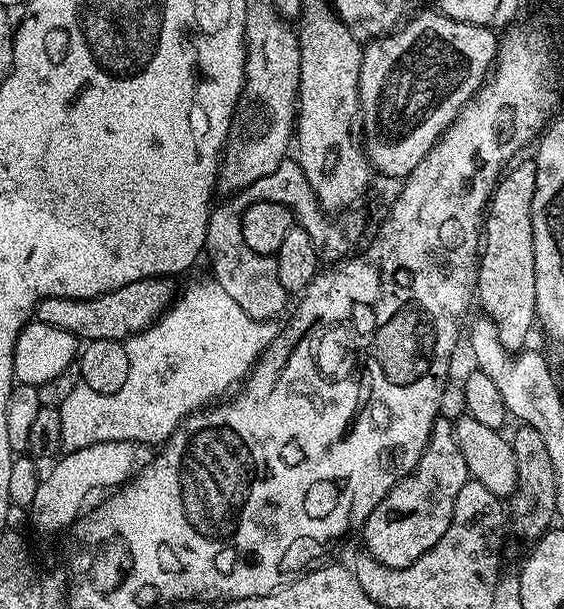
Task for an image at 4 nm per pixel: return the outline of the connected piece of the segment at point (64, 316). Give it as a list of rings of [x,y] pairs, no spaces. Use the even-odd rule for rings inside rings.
[[[150,277],[137,283],[125,283],[125,287],[117,287],[117,291],[109,291],[105,295],[89,299],[50,297],[36,305],[33,317],[34,320],[49,327],[69,331],[69,335],[78,337],[83,343],[97,339],[126,342],[134,333],[145,331],[155,324],[171,308],[173,304],[171,283],[166,277]]]

